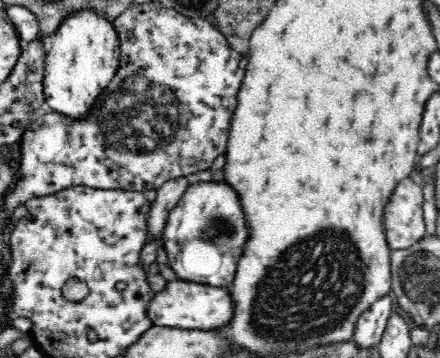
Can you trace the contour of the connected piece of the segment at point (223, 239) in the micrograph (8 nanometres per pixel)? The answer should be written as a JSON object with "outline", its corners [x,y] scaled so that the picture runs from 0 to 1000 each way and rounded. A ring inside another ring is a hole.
{"outline":[[[516,503],[432,514],[420,545],[382,592],[370,648],[370,693],[382,709],[382,737],[407,782],[520,804],[532,785],[543,715],[566,665],[566,623],[543,547]],[[470,682],[498,704],[498,732],[470,743]]]}

